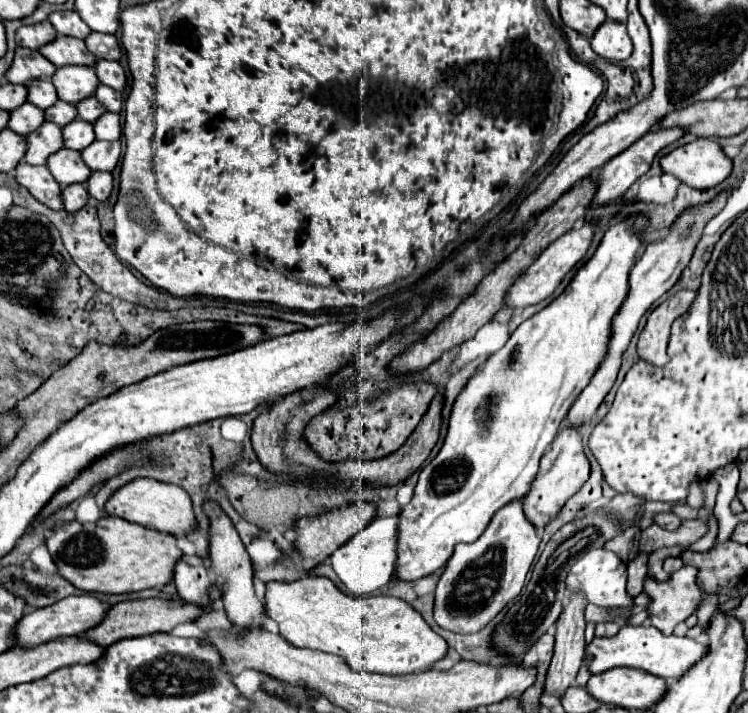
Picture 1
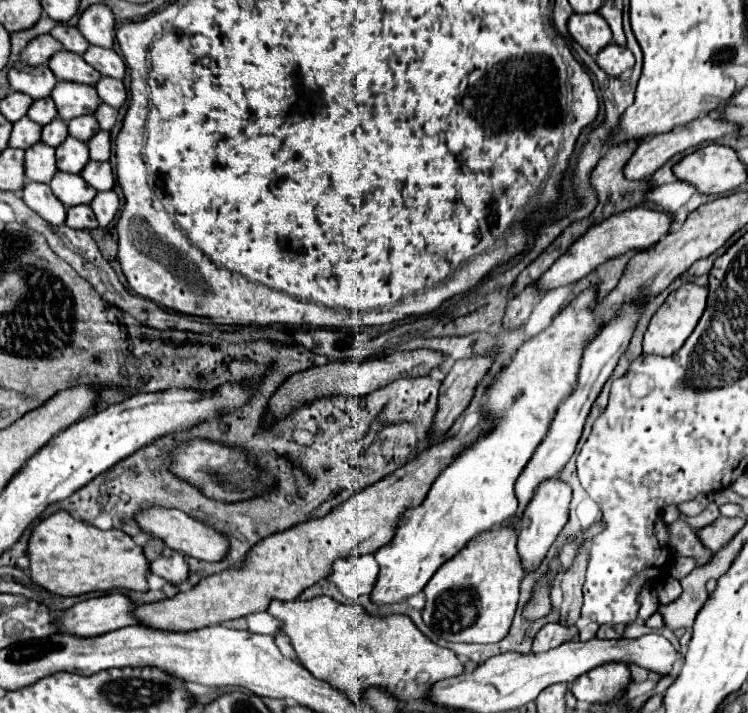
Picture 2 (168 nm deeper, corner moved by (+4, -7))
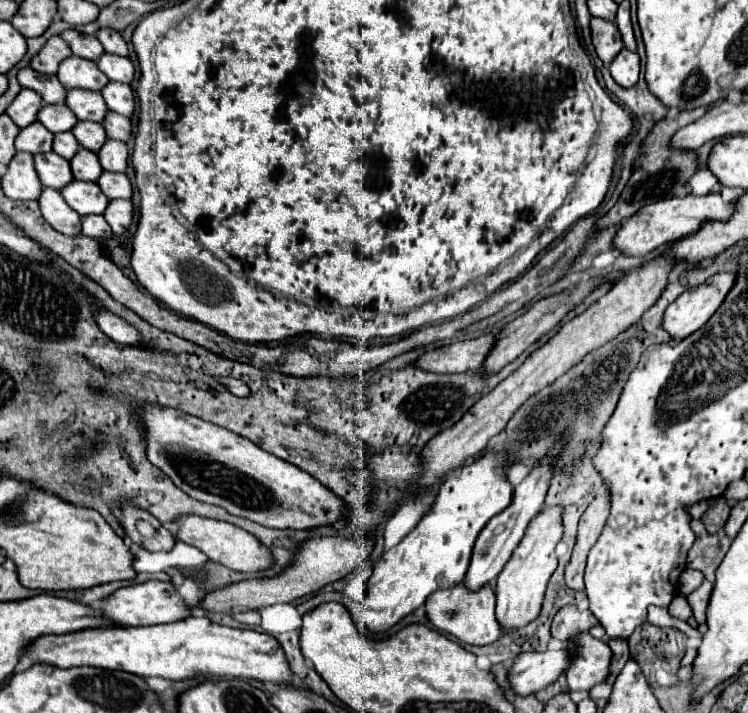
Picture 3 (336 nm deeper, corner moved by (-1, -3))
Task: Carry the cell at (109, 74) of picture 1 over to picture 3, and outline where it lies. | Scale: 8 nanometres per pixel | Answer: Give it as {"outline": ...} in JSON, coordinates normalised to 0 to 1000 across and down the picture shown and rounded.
{"outline":[[[144,115],[142,123],[136,123],[136,135],[142,140],[142,149],[150,157],[158,157],[163,163],[176,163],[179,157],[179,132],[171,118]]]}

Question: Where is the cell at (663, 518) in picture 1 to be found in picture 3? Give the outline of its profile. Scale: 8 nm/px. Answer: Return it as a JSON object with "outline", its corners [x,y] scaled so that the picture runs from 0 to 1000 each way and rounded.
{"outline":[[[925,729],[922,738],[930,749],[930,760],[920,774],[920,797],[936,799],[944,808],[944,813],[955,816],[955,802],[968,785],[979,757],[965,743],[949,749],[936,729]]]}

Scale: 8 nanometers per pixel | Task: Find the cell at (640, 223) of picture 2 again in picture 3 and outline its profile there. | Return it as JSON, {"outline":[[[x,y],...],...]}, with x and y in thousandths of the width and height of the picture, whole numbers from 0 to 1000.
{"outline":[[[920,272],[914,278],[882,281],[866,286],[864,292],[856,292],[848,303],[834,309],[818,337],[818,348],[826,351],[832,359],[864,359],[866,353],[928,325],[928,320],[936,320],[941,309],[971,309],[976,297],[979,283],[968,283],[963,272],[944,272],[944,275]]]}

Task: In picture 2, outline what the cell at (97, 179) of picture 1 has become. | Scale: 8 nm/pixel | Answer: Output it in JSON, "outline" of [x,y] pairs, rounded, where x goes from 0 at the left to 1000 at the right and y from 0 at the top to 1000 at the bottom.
{"outline":[[[132,269],[122,286],[132,314],[140,320],[148,314],[148,309],[154,306],[156,295],[159,295],[159,275],[154,269]]]}

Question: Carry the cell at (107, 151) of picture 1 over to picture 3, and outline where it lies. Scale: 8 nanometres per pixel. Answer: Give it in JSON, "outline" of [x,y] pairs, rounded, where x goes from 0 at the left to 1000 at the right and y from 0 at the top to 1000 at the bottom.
{"outline":[[[136,241],[136,252],[131,252],[131,261],[147,281],[176,275],[174,252],[168,244],[160,244],[160,241]]]}

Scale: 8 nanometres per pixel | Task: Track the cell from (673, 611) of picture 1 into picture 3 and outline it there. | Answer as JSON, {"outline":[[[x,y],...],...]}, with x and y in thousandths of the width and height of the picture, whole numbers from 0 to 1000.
{"outline":[[[941,813],[939,822],[933,822],[928,830],[922,830],[917,836],[920,839],[920,847],[925,853],[925,864],[930,867],[933,875],[939,875],[944,870],[944,850],[947,850],[949,830],[952,830],[952,819],[947,813]]]}

